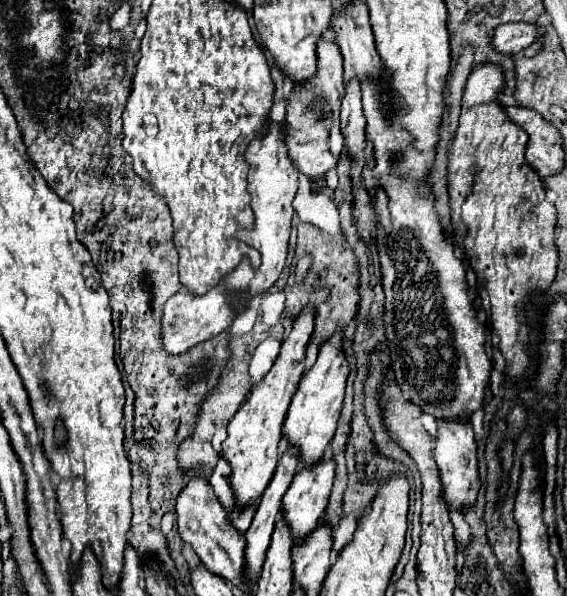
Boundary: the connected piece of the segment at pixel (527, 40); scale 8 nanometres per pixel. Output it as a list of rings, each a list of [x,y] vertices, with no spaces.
[[[502,24],[494,30],[492,36],[492,46],[496,52],[506,54],[506,56],[514,56],[518,54],[522,48],[530,46],[534,40],[538,40],[542,32],[534,26],[534,24]]]

